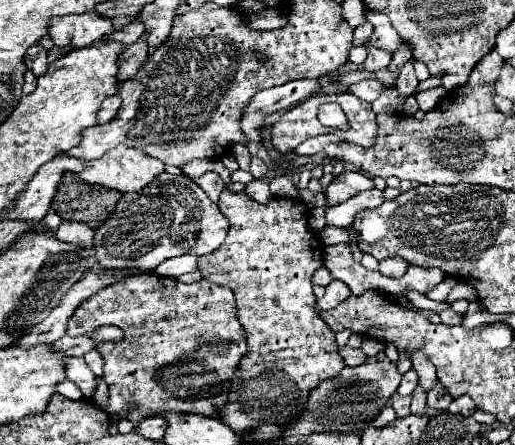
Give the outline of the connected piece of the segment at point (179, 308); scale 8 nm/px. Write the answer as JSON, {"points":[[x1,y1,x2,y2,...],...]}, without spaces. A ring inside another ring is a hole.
{"points":[[140,274,140,276,128,276,112,286,106,286,104,290,98,290,92,298,86,298,74,312,74,318,70,318,68,322,68,334,72,336,78,336,78,334,88,334,88,332,94,332,96,328,104,326,104,324,116,324,124,330,124,340,122,342,106,342,106,344,100,344,98,350,102,352,104,356,104,380,110,388,110,396,108,396,108,406,106,406,106,412,108,414,124,414,124,410,128,408,128,402,136,402,136,410,132,410,132,418,128,418,134,426,140,424,140,420,148,418,148,416,156,416,156,414,162,414,164,410,176,410,176,412,188,412,188,414,202,414,202,416,210,416,210,418,216,418,218,410,224,406,226,402,226,396,220,396,220,390,222,390,222,384,224,382,230,382,232,376,234,376,234,368,236,364,240,362,240,358,246,354,248,346,246,346,246,334,236,318,236,302,234,302,234,296,232,296,232,290,230,288,224,288,224,286,216,286,208,280,200,280,200,282,194,282,194,284,182,284,174,278,162,278,162,276,156,276,156,274],[198,338,204,340,204,344,200,346,198,344]]}

